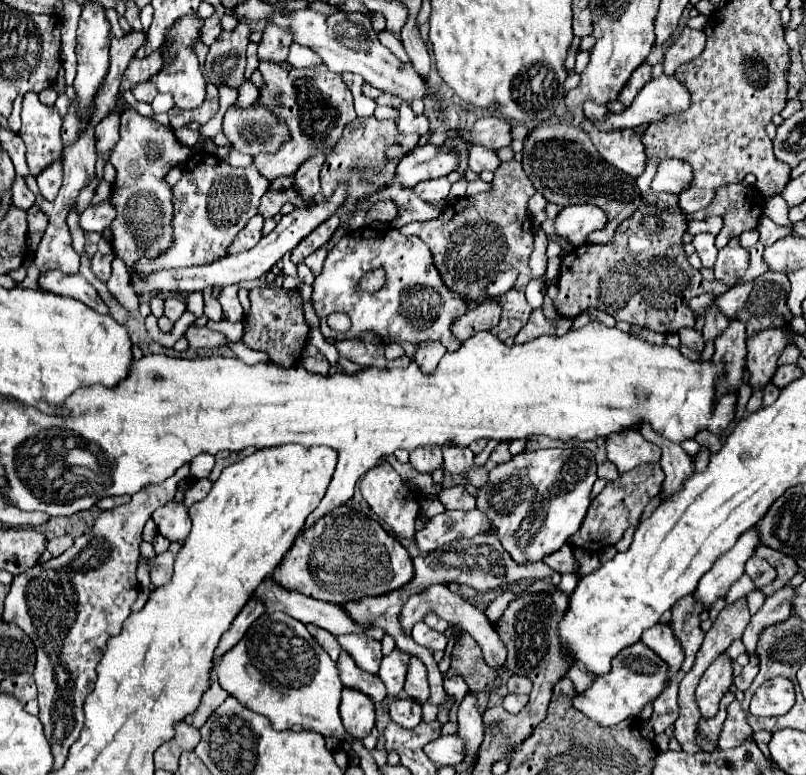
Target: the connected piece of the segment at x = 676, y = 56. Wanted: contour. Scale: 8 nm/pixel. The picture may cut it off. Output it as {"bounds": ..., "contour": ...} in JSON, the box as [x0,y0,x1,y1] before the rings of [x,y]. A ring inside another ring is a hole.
{"bounds":[662,26,706,75],"contour":[[[686,26],[678,35],[678,39],[664,53],[664,63],[662,63],[664,73],[674,75],[674,71],[682,63],[688,63],[694,57],[698,57],[704,49],[704,41],[706,41],[706,35],[703,30],[695,30]]]}

